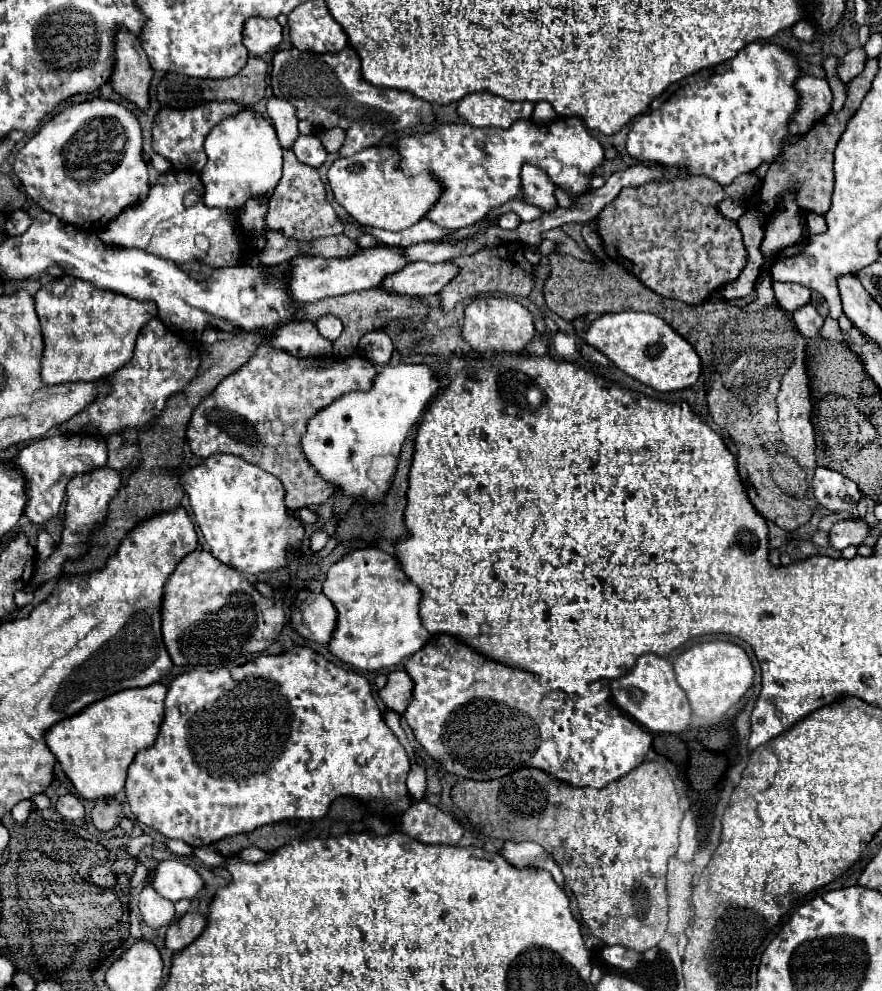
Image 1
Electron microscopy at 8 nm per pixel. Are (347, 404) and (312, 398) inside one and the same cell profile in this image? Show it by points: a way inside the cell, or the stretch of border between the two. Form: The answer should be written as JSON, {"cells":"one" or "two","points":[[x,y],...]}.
{"cells":"two","points":[[307,425],[307,420],[312,415],[315,415],[321,408],[329,406],[339,396],[357,390],[367,391],[370,389]]}

